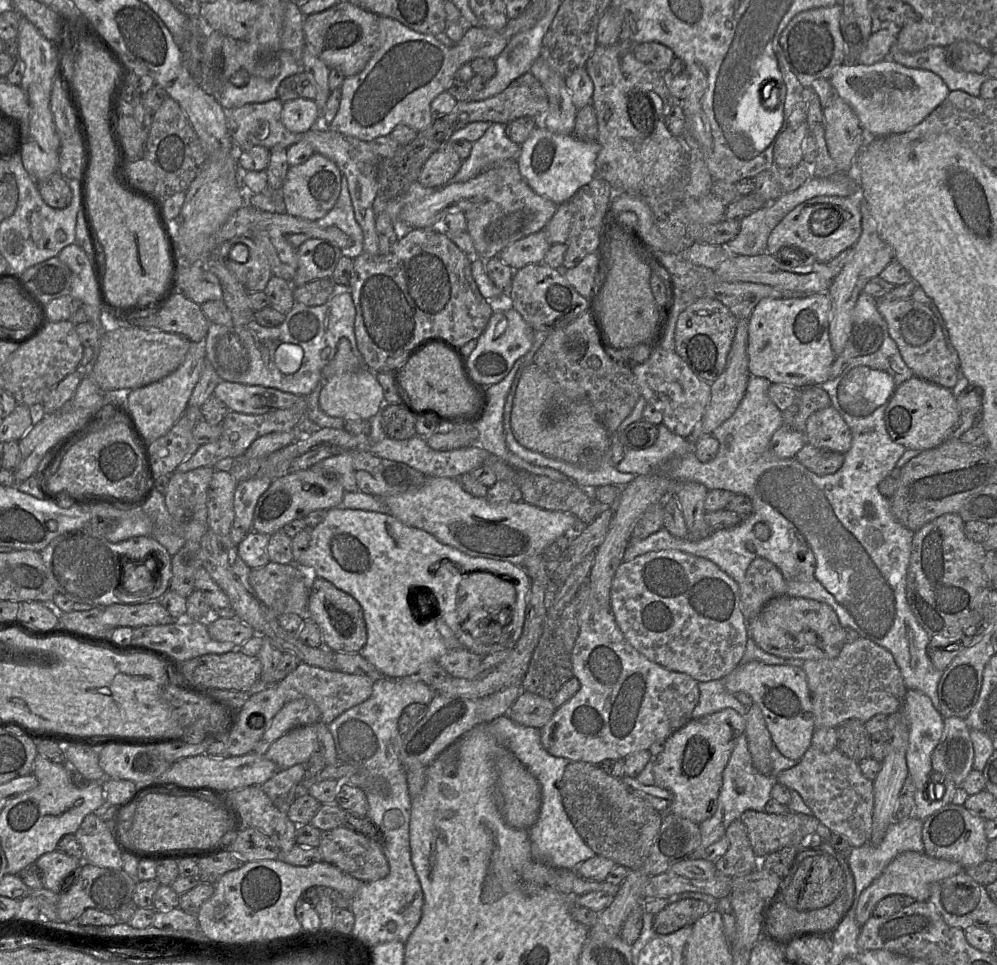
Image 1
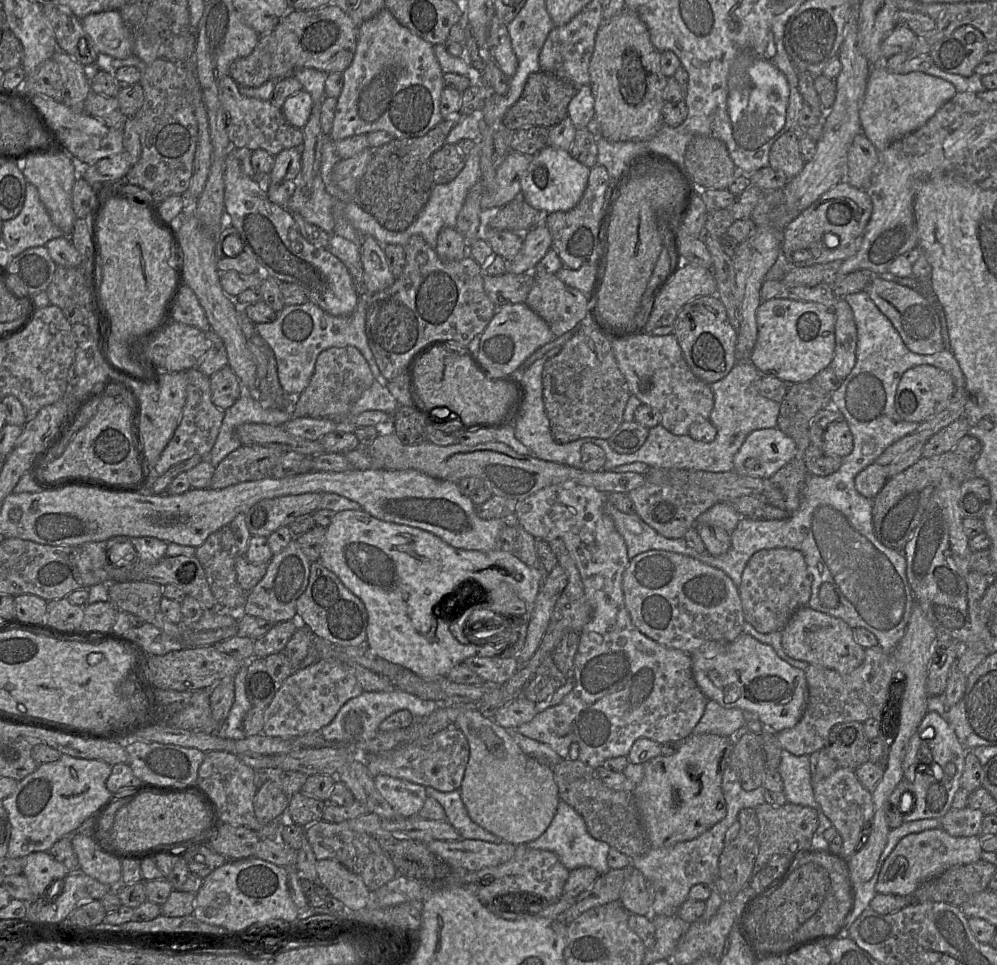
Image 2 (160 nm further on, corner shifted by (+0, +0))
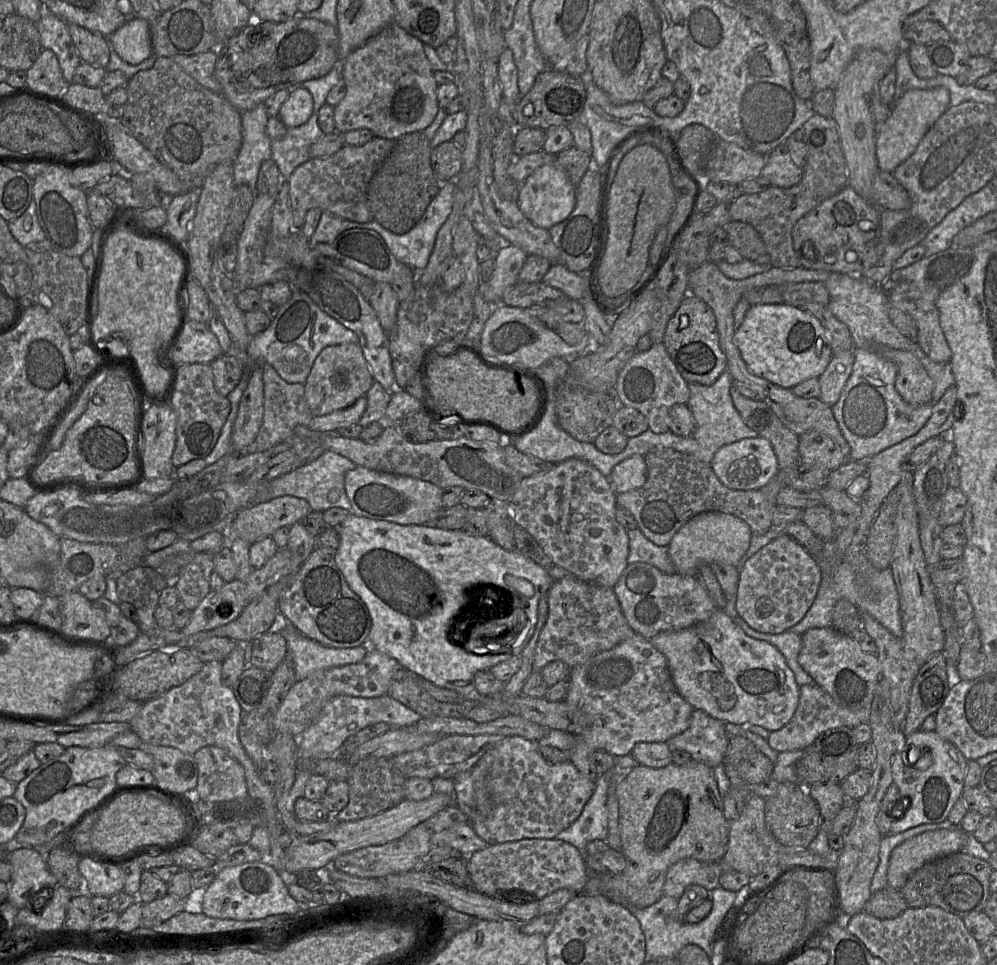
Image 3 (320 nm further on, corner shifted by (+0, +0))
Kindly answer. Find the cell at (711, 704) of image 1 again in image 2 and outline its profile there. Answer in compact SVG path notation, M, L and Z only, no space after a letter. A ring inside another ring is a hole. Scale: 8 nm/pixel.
M708 700L704 713L693 729L693 735L715 734L730 738L745 726L742 711L737 708L725 708L713 700Z

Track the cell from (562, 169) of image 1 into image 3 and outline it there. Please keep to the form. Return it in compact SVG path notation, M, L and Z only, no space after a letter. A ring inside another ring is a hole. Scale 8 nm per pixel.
M555 159L535 170L519 186L517 204L521 212L534 225L547 230L564 221L573 211L575 203L576 186L571 183Z

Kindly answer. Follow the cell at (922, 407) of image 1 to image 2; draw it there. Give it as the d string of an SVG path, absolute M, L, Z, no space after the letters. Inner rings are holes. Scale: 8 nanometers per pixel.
M930 365L916 366L901 376L895 393L894 407L903 420L922 423L943 411L950 403L954 392L955 384L948 373Z

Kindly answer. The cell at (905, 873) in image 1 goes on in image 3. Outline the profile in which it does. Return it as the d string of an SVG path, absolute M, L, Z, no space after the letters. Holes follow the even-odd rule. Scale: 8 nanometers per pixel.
M961 828L926 831L896 846L890 855L887 887L900 890L910 876L932 859L960 852L967 840Z

